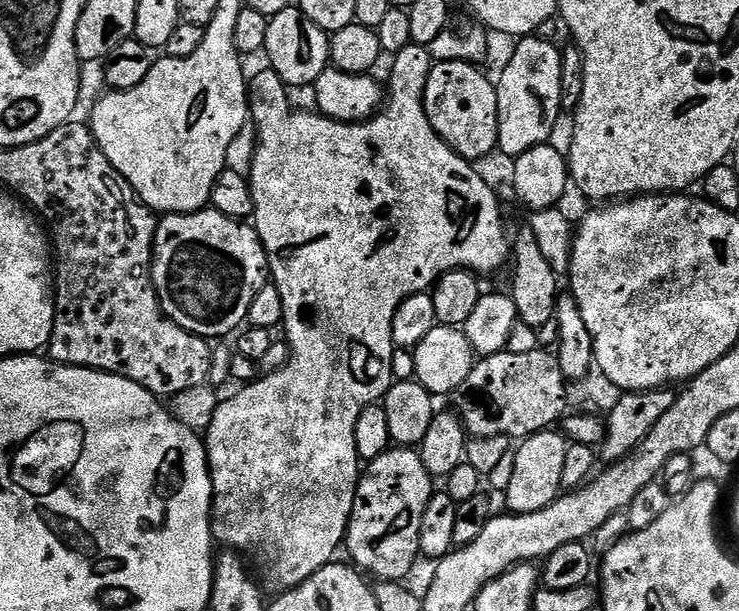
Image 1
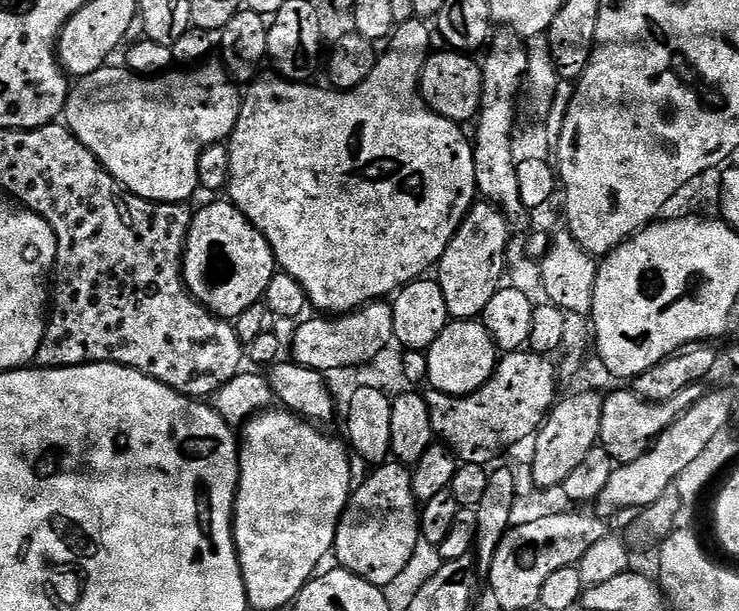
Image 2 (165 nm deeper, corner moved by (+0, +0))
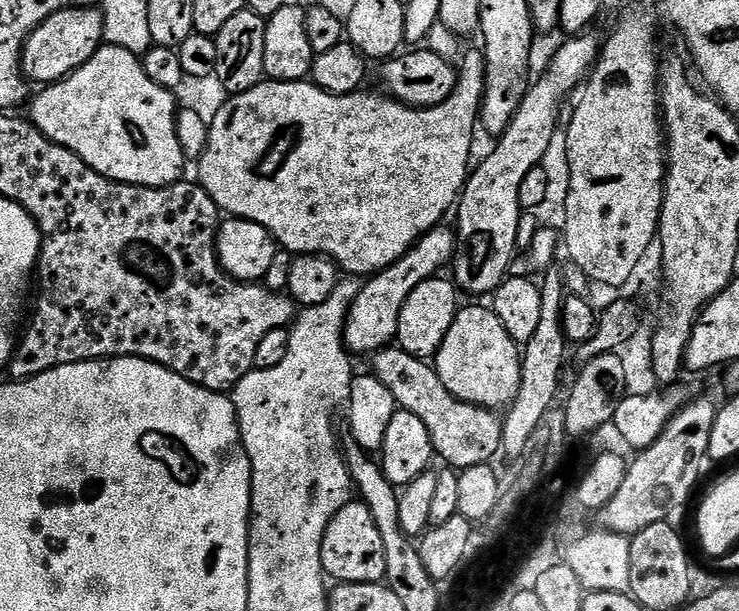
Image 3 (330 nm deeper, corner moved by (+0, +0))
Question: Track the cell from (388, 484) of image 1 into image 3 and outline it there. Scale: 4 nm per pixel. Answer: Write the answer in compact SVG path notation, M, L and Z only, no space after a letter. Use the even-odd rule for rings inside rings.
M349 502L334 514L322 538L322 566L325 577L342 584L379 584L386 576L382 538L370 510L362 502Z

